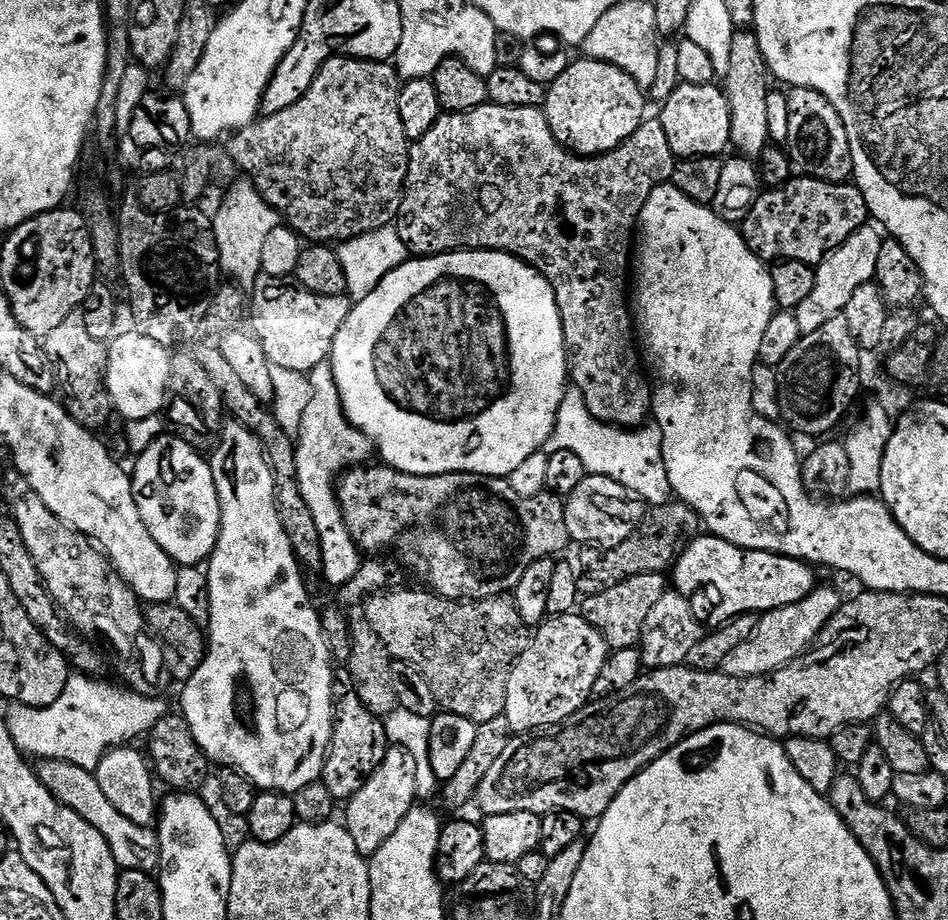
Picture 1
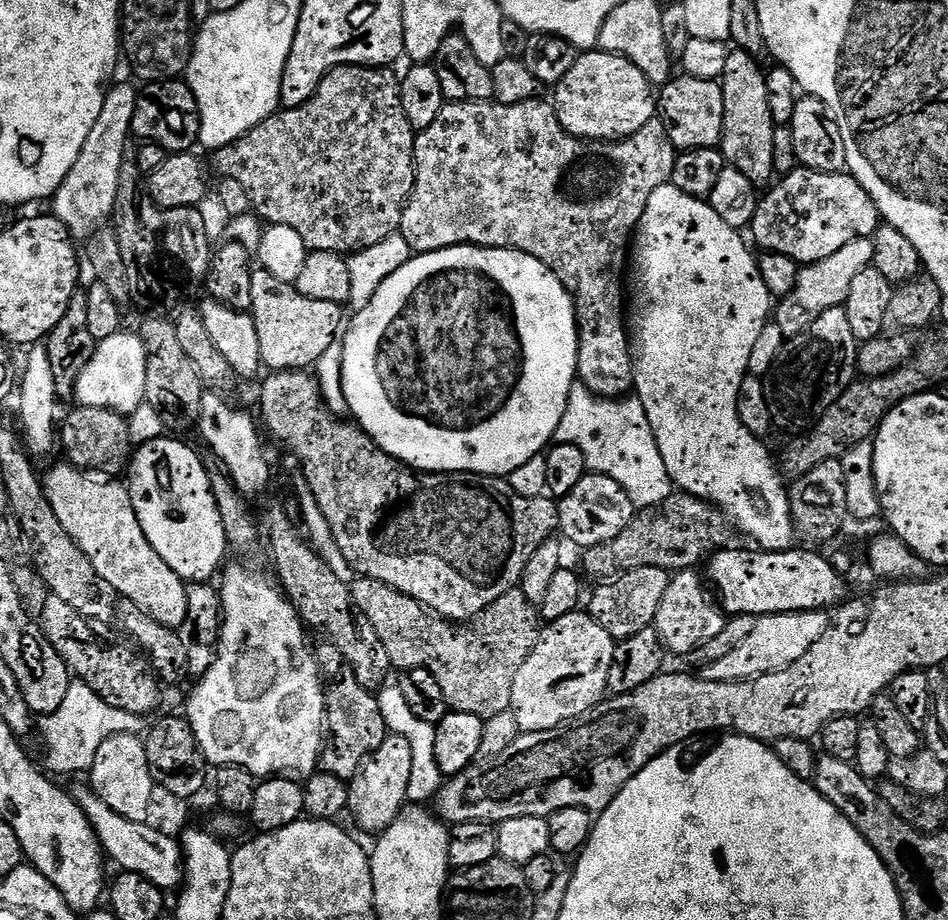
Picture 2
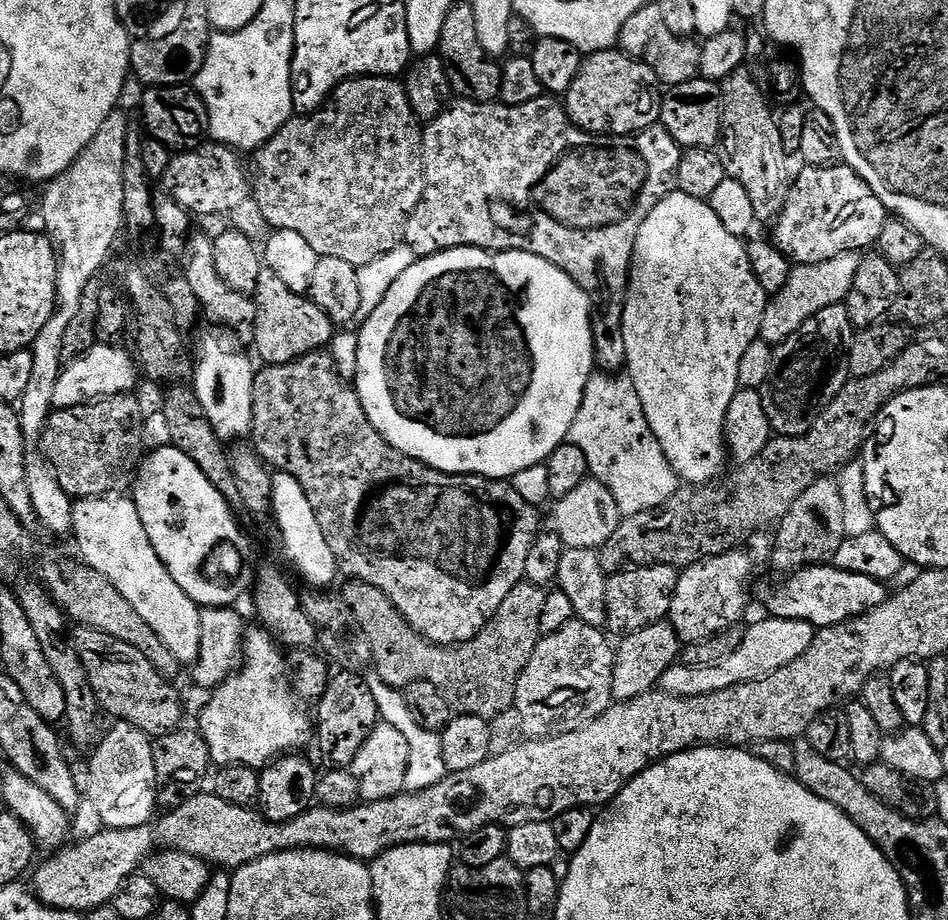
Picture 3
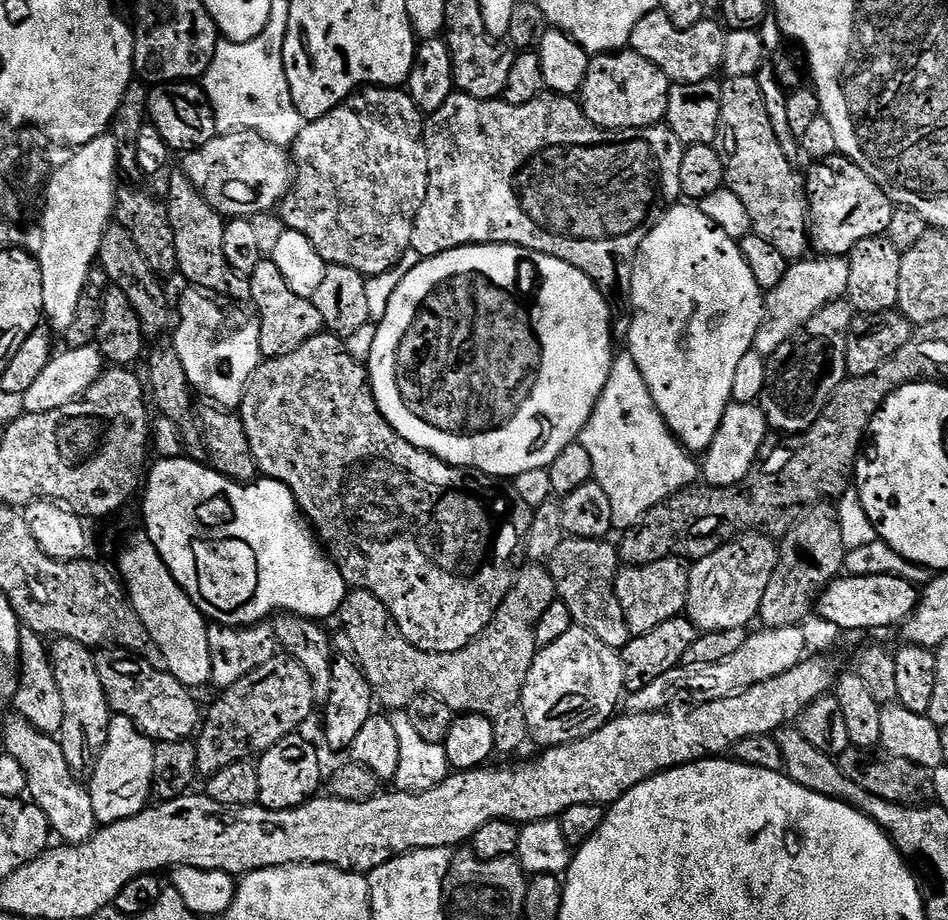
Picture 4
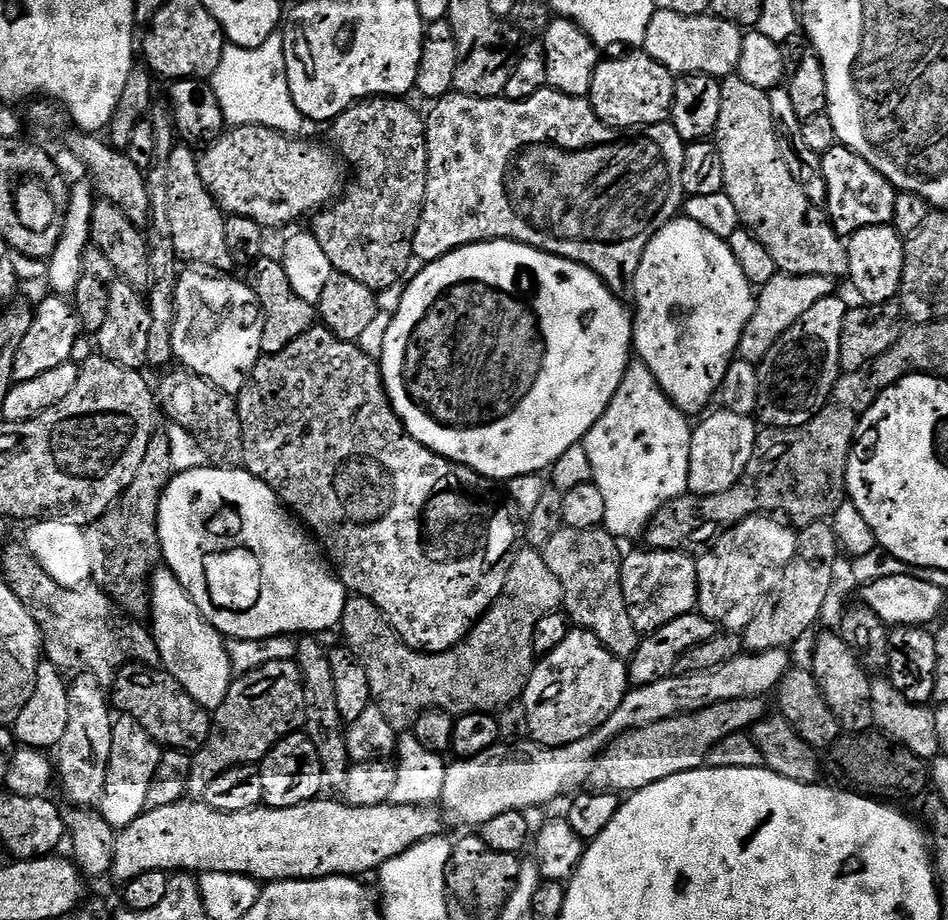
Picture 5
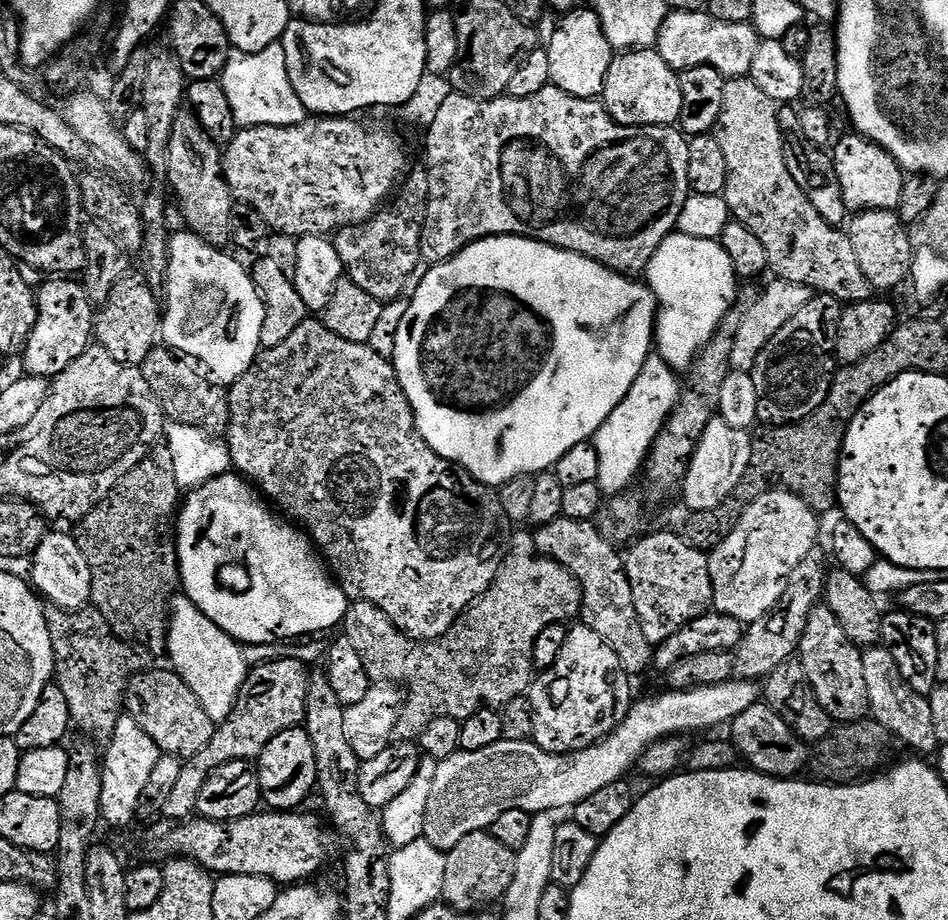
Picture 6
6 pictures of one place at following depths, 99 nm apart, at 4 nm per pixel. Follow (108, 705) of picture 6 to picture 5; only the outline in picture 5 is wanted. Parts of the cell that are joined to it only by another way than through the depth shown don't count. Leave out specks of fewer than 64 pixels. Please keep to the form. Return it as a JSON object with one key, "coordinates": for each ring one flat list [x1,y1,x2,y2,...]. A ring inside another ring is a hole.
{"coordinates":[[16,544,4,552,2,578,10,590,14,590,18,602,26,606,30,618,34,618,47,663,67,670,81,660,85,669,101,674,111,673,129,662,151,665,159,661,158,646,151,631,140,625,143,623,125,616,97,584,89,582,77,588,58,586,58,582,54,582,54,578,36,564,27,548]]}

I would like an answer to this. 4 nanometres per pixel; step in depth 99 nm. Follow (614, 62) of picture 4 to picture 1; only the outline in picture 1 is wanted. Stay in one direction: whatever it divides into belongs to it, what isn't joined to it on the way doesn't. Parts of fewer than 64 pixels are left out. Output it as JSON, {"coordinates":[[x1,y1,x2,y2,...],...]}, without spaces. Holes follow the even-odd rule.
{"coordinates":[[573,59,556,81,547,85,542,107,554,138,564,148,577,156,601,156,629,140,644,123,646,92,626,70,614,64,579,59]]}

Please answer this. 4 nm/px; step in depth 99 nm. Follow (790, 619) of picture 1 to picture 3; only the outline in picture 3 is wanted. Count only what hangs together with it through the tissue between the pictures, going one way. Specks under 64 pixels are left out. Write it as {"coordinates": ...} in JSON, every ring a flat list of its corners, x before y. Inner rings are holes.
{"coordinates":[[767,619,748,628,746,638,742,638,742,646,738,646,730,658,707,666,689,666,677,662,670,670,666,670,666,674,662,674,659,687,683,697,701,696,706,692,717,692,735,684,743,684,745,680,759,680,762,676,769,676,771,672,788,667,790,662,794,662,806,651,814,629,811,624,800,620]]}

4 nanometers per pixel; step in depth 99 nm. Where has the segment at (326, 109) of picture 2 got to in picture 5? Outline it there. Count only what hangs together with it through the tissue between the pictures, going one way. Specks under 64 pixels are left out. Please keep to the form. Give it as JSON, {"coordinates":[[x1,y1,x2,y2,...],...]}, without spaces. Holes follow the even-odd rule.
{"coordinates":[[404,98,363,99,331,121,331,147,345,161,357,168,352,185,335,202,311,217,312,237,326,250,333,269,339,275,354,278,362,286,373,290,389,288,405,279,412,257,412,243,420,221,420,211,426,198,428,181,428,134,426,120,419,116]]}

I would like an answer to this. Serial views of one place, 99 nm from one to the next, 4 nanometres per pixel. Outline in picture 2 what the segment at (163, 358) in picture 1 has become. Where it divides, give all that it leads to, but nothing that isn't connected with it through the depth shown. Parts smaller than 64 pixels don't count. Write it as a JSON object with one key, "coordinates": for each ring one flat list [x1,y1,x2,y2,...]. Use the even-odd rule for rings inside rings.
{"coordinates":[[121,330,97,343,95,354,78,378,74,400,81,408,108,408,112,412,131,414,146,403,147,381,148,355,143,340,135,331]]}

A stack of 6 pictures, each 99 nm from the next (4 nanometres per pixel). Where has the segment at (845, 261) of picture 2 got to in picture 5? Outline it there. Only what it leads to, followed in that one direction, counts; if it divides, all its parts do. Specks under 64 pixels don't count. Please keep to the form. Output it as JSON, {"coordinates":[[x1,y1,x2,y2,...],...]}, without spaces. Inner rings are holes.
{"coordinates":[[777,274,774,278,770,278,770,282,766,282,766,286,759,289,756,309,750,322,746,322,746,330,742,334,738,349,739,359,759,365,760,359,767,354,770,346,774,346,776,339,786,334,786,330,790,330,790,326,794,326,794,322,798,322,798,318,802,318,802,314,806,314,806,310,814,306,814,302,822,302,822,298,833,295,832,284,834,280,830,276]]}

